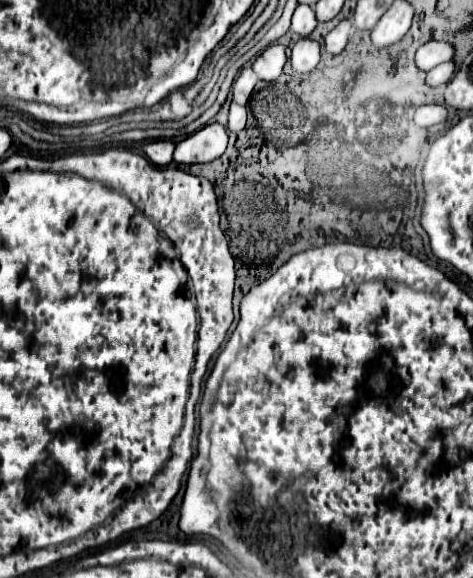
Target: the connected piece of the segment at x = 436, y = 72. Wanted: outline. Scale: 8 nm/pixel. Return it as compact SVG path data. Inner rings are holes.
M445 62L445 64L441 64L441 66L435 66L433 70L427 72L425 84L431 86L431 88L437 88L437 86L449 82L449 80L453 78L453 72L455 72L455 64L453 64L453 62Z

